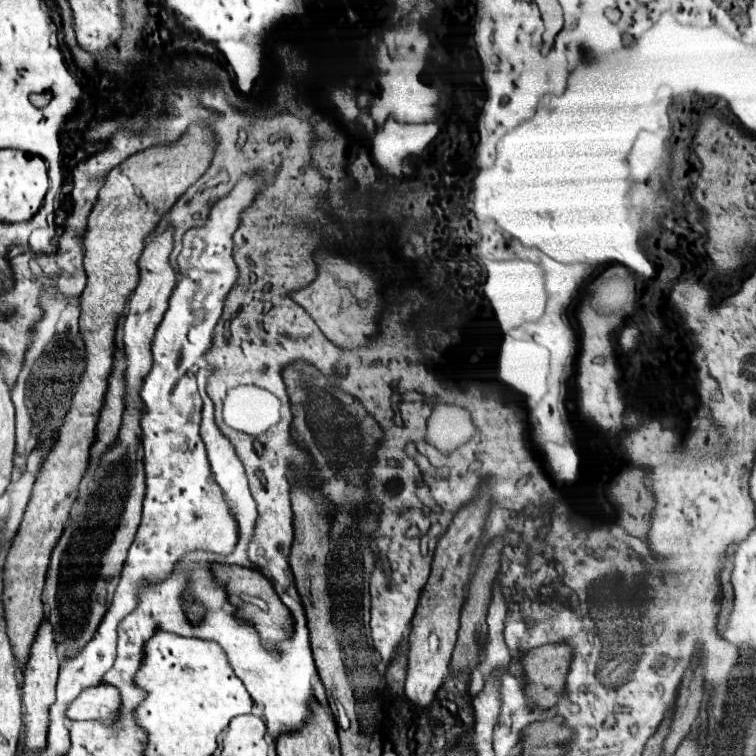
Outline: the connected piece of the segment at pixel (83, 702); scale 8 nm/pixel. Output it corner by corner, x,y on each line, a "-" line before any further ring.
102,684
88,690
82,690
76,702
72,702
66,710
72,720
102,720
114,722
116,712
120,708
120,694
114,686

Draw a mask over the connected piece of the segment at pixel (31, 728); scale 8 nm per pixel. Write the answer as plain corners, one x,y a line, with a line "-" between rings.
48,618
42,620
38,626
36,638
30,646
30,656
26,660
26,666
22,670
24,682
22,682
22,704
24,704
24,728
26,728
26,748
40,752
46,746
46,732
48,732
48,708
56,700
56,680
58,680
58,656
56,656
56,640
52,632
52,624

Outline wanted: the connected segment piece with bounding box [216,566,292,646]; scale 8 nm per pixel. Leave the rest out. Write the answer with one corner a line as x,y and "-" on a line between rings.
218,566
216,568
216,576
218,576
220,582
226,584
230,602
238,606
238,616
244,618
244,620
248,620
248,622
252,622
266,644
272,646
278,640
282,640
282,638
288,636
292,620
288,616
286,606
276,596
276,592
272,588
272,582
266,576
262,576
254,568
240,568
240,566

